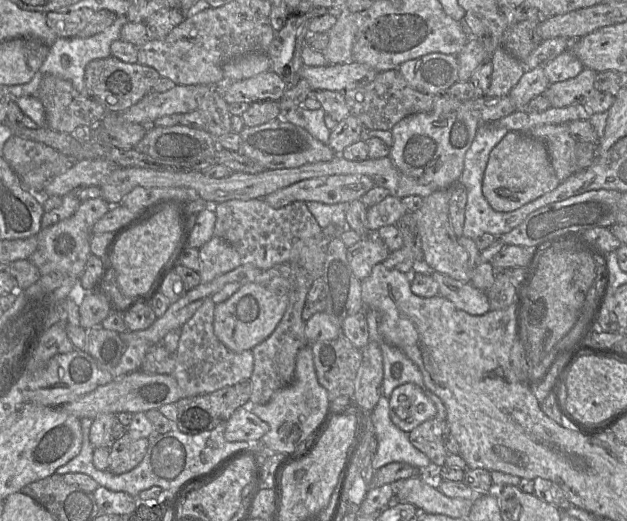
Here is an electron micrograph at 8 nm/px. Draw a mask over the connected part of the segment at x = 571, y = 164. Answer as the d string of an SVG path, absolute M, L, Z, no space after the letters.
M567 123L538 125L525 134L545 145L560 183L576 172L577 141L570 135Z

